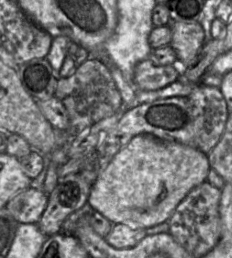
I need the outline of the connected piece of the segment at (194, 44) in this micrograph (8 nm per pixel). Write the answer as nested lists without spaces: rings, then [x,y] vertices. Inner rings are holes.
[[[170,21],[172,39],[169,44],[177,56],[177,61],[188,65],[199,53],[203,45],[204,30],[199,22]]]

